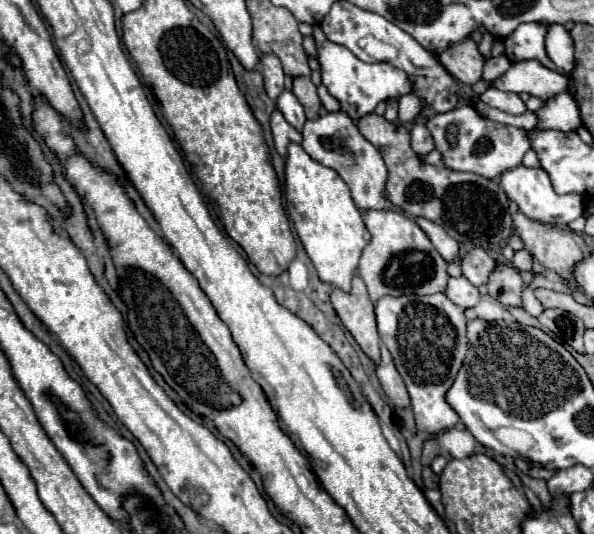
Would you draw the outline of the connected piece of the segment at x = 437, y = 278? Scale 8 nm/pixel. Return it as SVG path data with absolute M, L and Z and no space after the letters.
M367 210L363 214L365 226L371 232L371 244L363 250L359 262L359 276L363 278L369 296L377 302L381 296L405 296L405 294L437 294L447 288L447 262L433 250L427 234L407 216L391 210Z

